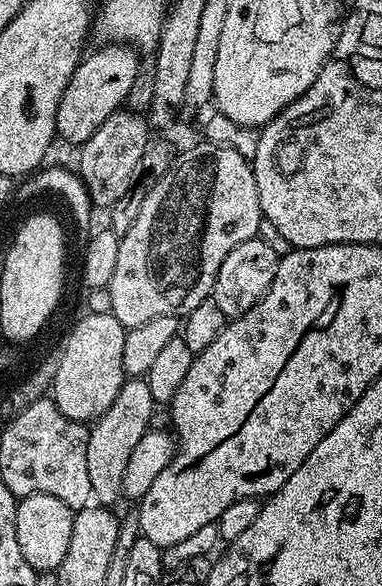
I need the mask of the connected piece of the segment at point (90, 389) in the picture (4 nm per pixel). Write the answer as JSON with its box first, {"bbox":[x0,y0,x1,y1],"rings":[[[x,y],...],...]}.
{"bbox":[50,312,126,424],"rings":[[[88,312],[84,316],[85,318],[69,332],[68,339],[64,342],[64,351],[59,351],[60,367],[51,386],[50,397],[67,418],[88,424],[104,415],[106,408],[114,404],[114,396],[118,396],[122,384],[126,381],[122,368],[122,344],[126,327],[111,313],[91,314]]]}

